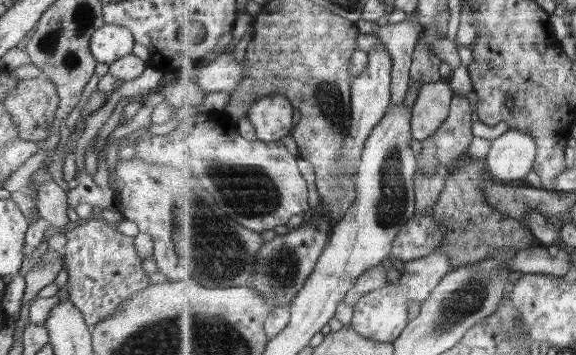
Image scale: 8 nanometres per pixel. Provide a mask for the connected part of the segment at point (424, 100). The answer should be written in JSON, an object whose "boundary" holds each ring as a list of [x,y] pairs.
{"boundary":[[[425,83],[414,105],[414,134],[417,140],[434,136],[450,119],[456,91],[449,83]]]}

